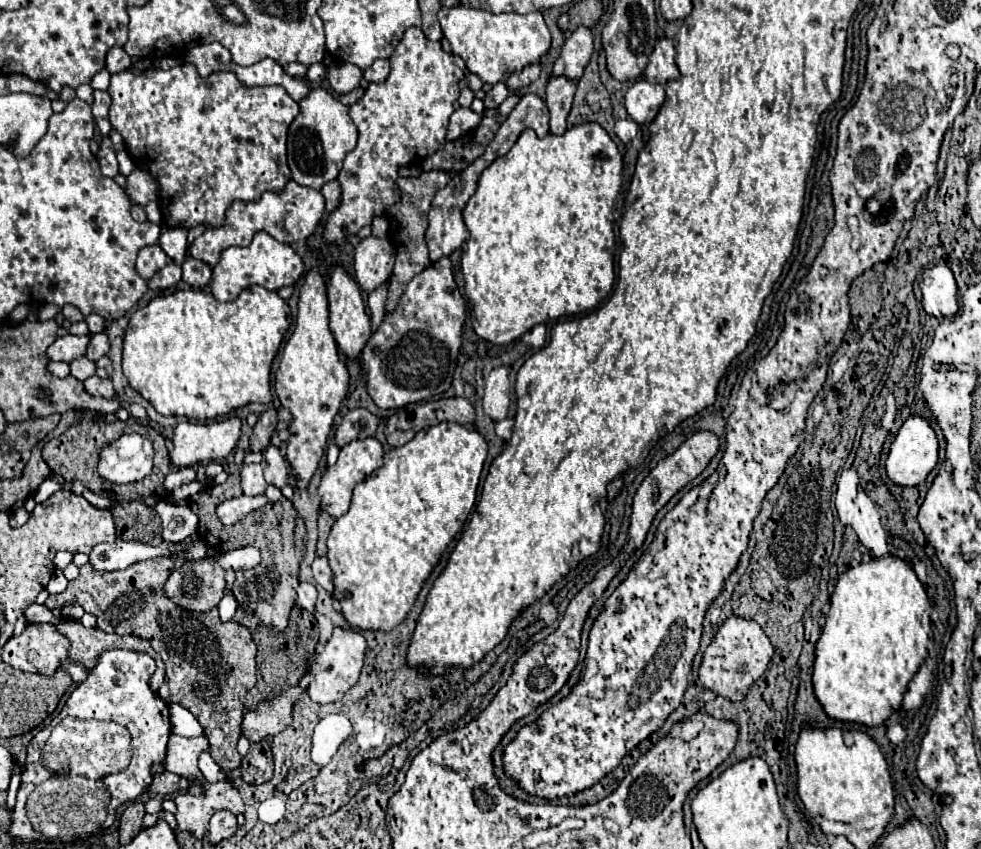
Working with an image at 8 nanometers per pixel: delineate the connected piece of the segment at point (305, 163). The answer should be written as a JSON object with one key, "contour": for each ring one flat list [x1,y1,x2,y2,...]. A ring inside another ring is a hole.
{"contour":[[312,89,308,97,300,101,300,113,288,129,288,165,292,171,292,179,298,185,320,189,324,183,338,177,342,161,346,153,354,149,356,139,358,131,356,125,350,121,348,107,334,99,326,89],[334,159,340,159,340,169]]}

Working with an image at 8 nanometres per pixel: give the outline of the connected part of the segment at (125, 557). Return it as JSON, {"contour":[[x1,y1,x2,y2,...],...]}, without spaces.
{"contour":[[116,539,112,543,98,543,94,547,90,553,90,565,98,571,118,571,156,555,170,555,166,541,160,547,152,547,140,541]]}

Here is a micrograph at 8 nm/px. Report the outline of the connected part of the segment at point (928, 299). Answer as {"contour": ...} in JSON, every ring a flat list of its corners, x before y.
{"contour":[[940,263,922,273,922,307,928,315,934,317,952,317,958,311,956,281,948,265]]}

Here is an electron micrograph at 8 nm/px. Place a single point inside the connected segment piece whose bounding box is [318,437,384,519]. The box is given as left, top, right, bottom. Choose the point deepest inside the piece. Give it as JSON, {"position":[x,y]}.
{"position":[357,460]}

